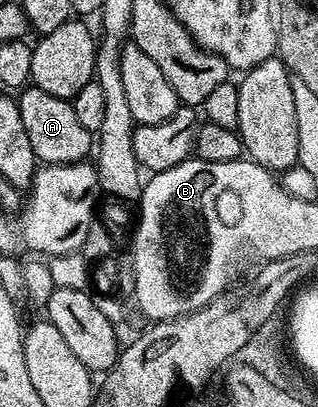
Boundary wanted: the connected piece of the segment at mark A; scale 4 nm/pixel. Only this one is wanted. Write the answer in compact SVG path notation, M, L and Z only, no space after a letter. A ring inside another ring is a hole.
M34 85L20 90L17 98L25 134L28 135L29 145L33 145L33 153L40 164L82 163L88 158L87 154L92 154L93 132L85 129L81 121L77 121L77 113L73 113L70 99L53 97L53 93L45 93L45 89Z

